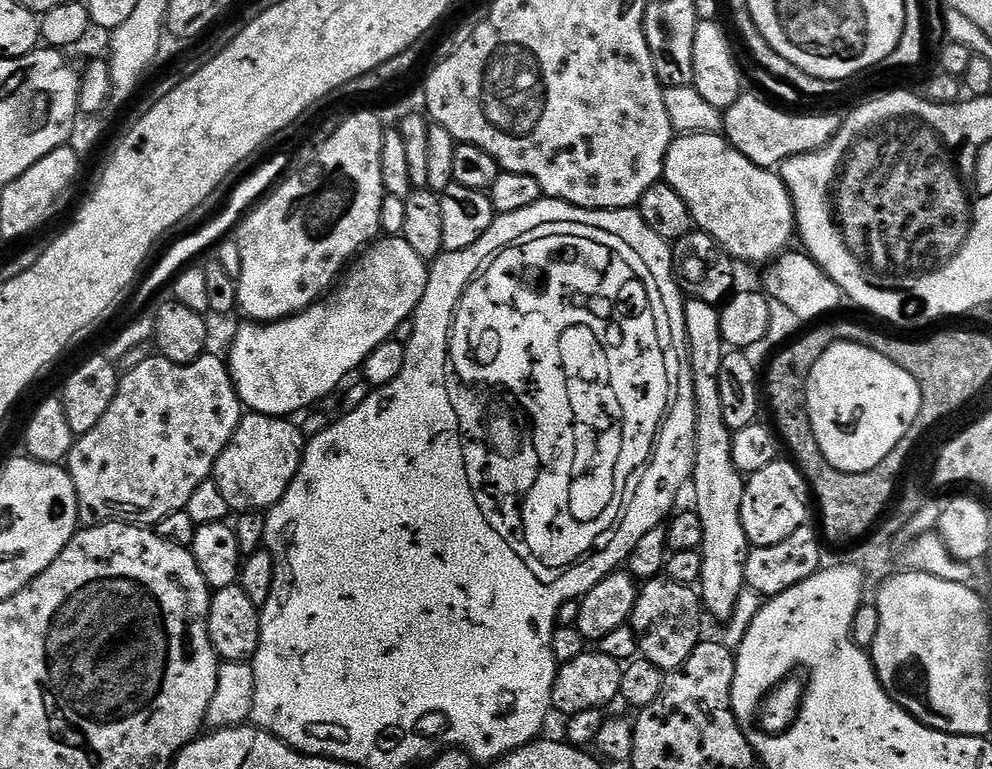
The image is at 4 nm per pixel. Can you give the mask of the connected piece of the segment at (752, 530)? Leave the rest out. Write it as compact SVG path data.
M781 458L770 462L770 466L758 470L753 476L747 477L742 494L742 530L746 530L746 538L752 548L774 546L774 542L782 542L782 538L790 538L794 530L805 527L808 520L808 504L810 508L810 489L804 481L804 475L791 459Z

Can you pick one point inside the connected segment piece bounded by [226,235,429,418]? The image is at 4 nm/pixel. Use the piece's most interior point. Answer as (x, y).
(278, 368)

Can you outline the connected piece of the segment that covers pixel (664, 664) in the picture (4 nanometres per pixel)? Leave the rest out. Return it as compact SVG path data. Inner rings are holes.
M661 574L639 585L630 626L638 638L639 655L658 666L665 674L678 670L700 645L700 627L706 621L700 593L693 585L669 580Z

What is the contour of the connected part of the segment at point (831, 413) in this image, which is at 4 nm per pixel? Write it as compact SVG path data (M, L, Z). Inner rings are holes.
M841 342L830 346L808 379L808 413L826 462L843 472L874 470L914 426L922 406L920 384L882 352Z

